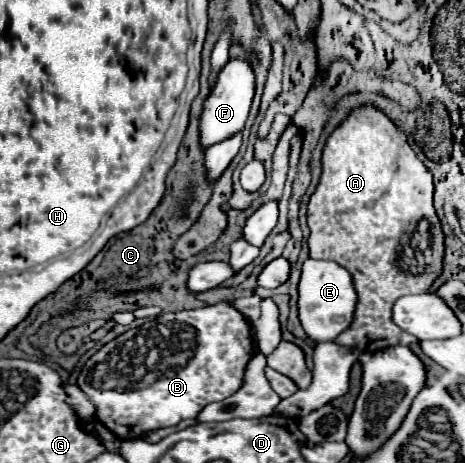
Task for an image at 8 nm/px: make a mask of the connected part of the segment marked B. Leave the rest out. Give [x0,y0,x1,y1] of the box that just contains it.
[78,300,254,440]

